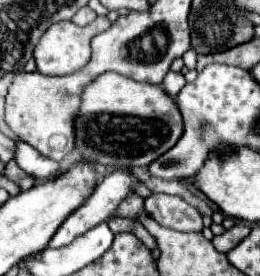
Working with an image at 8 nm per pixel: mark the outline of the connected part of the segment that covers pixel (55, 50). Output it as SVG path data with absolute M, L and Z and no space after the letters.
M99 16L97 20L93 20L87 26L77 26L73 22L57 22L55 26L51 26L37 42L35 46L35 62L37 62L37 70L47 74L47 76L55 76L55 74L71 74L79 68L85 66L85 62L89 62L91 58L91 38L97 36L99 32L105 32L111 26L111 22L105 16Z

